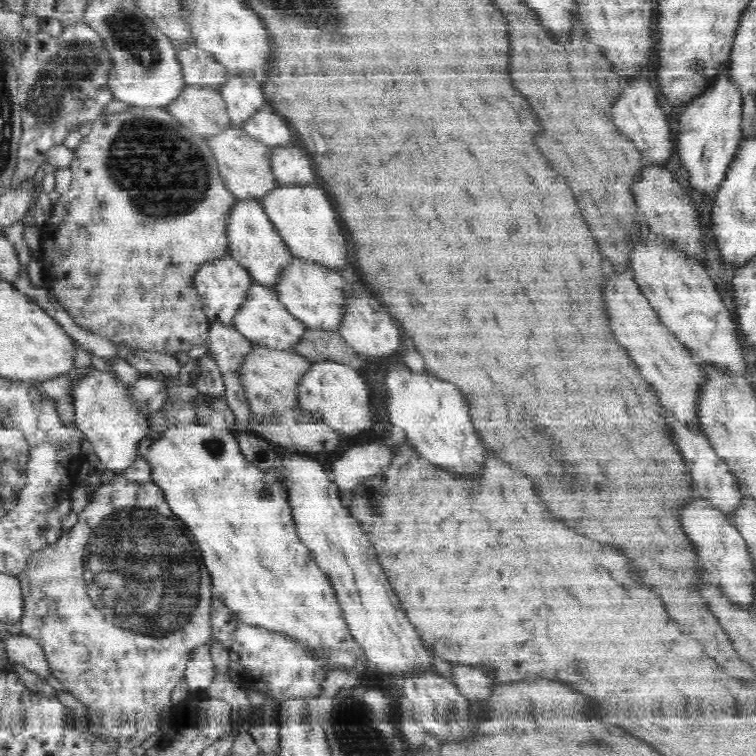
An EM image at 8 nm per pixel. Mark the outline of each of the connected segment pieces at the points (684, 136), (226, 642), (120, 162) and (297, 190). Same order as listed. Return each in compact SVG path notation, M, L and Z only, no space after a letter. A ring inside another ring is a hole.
M726 58L723 70L699 94L690 98L687 109L680 116L676 154L679 155L680 164L689 173L692 186L704 194L712 195L722 183L724 172L743 136L744 99L741 86L729 74L728 62Z
M214 594L210 599L211 641L231 650L236 642L238 626L235 615L226 607L224 600Z
M134 107L127 109L126 111L118 112L118 114L102 114L98 119L95 119L91 124L91 132L83 138L82 142L80 142L80 146L74 150L74 161L72 162L70 168L73 173L72 184L70 189L67 191L65 195L62 195L56 205L51 210L51 217L39 228L39 237L40 237L40 263L42 266L42 270L44 271L44 279L46 281L46 289L45 291L55 294L58 303L62 305L62 308L73 318L73 321L84 328L90 330L90 332L94 332L96 334L100 334L112 340L112 342L116 342L124 347L128 347L133 350L143 350L143 351L152 351L159 353L166 353L169 355L178 354L178 352L190 352L194 347L198 345L205 344L207 342L208 333L209 333L209 324L206 318L206 315L203 313L201 307L201 298L196 290L194 279L196 278L196 274L198 270L201 269L202 266L208 265L212 262L222 261L231 259L230 253L230 243L229 243L229 218L231 216L231 212L236 209L237 202L239 201L238 196L234 195L230 192L229 188L226 187L224 180L220 174L220 169L218 166L218 161L216 161L216 157L214 157L214 152L210 149L208 144L208 138L202 137L199 135L194 135L190 133L181 123L180 120L176 119L170 111L166 107ZM102 210L108 210L110 214L112 214L112 220L108 218L104 218L106 214L102 214Z
M308 185L280 187L260 202L296 259L320 263L329 269L352 269L348 268L348 238L344 240L344 228L338 222L332 200L322 188Z

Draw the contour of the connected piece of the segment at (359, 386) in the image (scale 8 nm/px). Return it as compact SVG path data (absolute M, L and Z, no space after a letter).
M334 361L313 363L312 370L301 382L300 391L302 398L299 407L318 415L317 417L322 418L333 430L340 430L344 434L358 434L374 424L372 398L366 378L346 364Z

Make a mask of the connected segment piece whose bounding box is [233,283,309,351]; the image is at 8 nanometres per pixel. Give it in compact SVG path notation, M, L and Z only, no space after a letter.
M258 283L253 284L248 301L234 319L233 326L246 338L254 340L256 346L270 350L294 351L295 346L302 340L309 327L302 319L296 318L281 301L277 291Z

